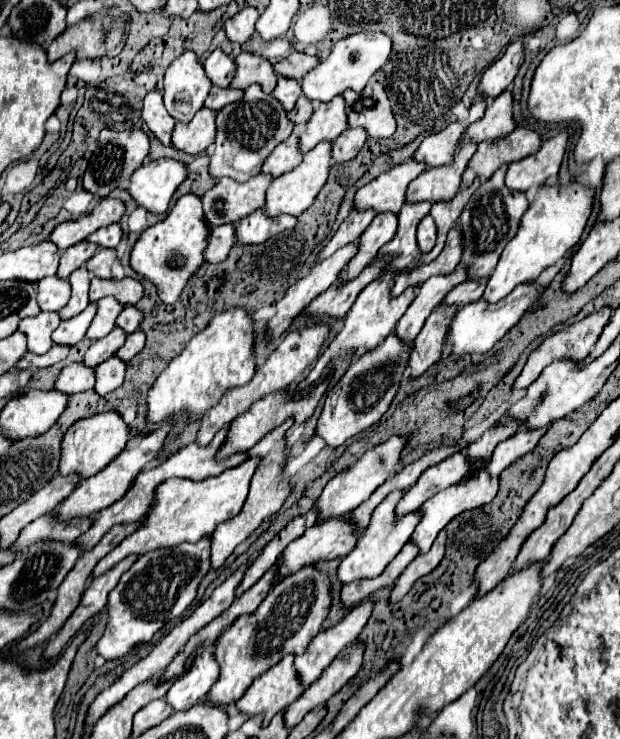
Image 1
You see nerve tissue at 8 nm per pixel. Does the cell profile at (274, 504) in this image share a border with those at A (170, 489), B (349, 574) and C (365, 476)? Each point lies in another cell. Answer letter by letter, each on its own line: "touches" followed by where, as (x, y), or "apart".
A: touches (245, 498)
B: apart
C: apart

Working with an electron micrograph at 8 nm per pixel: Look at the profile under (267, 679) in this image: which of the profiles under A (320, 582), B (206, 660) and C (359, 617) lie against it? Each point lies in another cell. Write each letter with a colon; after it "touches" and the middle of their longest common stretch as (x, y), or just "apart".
A: touches (265, 671)
B: apart
C: touches (297, 674)

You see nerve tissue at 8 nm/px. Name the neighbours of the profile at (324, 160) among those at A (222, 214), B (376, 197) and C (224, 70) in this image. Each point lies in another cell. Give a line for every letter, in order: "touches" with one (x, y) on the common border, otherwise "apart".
A: touches (266, 193)
B: apart
C: apart

